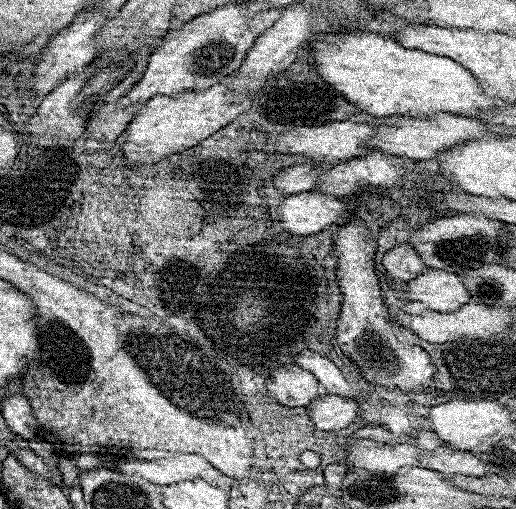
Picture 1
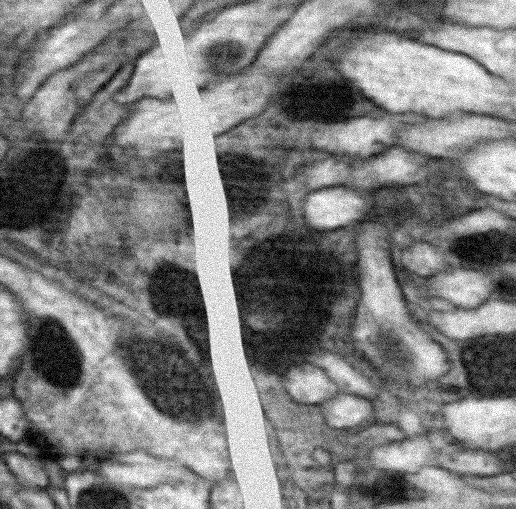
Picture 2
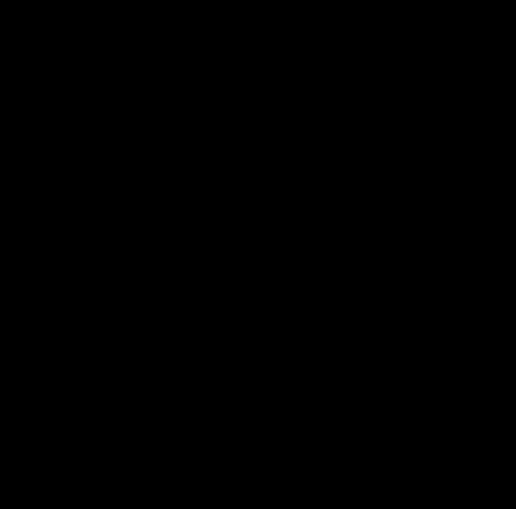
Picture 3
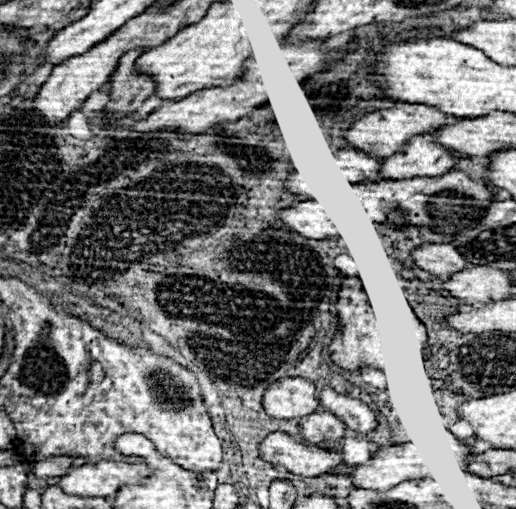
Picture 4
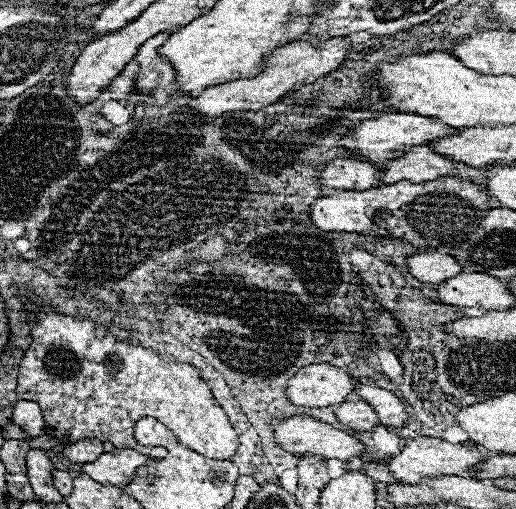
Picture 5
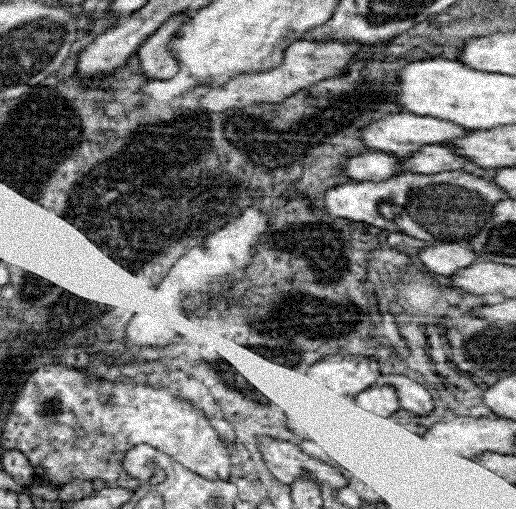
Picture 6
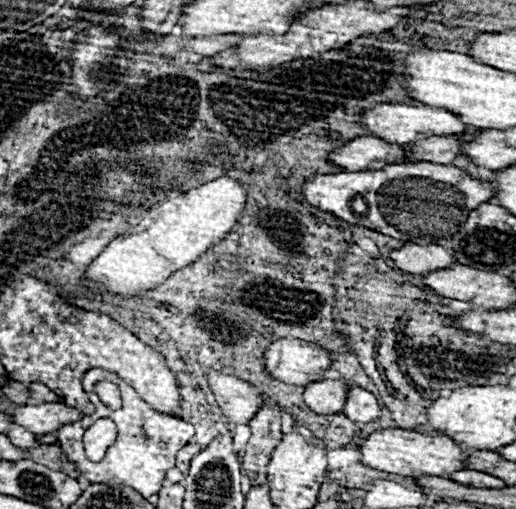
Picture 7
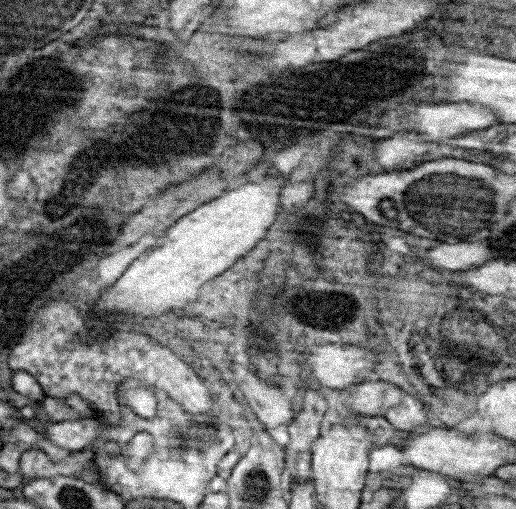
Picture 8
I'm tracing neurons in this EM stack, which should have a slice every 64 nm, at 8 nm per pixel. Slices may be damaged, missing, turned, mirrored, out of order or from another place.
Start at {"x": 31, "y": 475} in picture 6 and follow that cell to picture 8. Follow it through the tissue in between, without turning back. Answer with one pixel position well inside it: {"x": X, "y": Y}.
{"x": 24, "y": 383}

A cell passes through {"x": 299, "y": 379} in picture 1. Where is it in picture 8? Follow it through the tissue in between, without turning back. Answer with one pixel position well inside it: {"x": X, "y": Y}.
{"x": 340, "y": 367}

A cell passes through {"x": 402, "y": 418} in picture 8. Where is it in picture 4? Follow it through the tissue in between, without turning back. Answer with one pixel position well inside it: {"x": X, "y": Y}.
{"x": 356, "y": 416}

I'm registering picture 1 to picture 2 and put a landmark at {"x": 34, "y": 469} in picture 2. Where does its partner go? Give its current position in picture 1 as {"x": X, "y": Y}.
{"x": 48, "y": 466}

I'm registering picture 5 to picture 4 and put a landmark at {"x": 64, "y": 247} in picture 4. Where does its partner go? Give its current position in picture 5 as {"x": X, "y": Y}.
{"x": 74, "y": 243}

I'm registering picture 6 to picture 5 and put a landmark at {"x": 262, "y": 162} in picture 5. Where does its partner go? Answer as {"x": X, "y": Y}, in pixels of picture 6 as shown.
{"x": 265, "y": 157}

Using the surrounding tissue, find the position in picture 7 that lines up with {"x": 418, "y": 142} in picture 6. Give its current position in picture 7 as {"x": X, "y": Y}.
{"x": 402, "y": 131}

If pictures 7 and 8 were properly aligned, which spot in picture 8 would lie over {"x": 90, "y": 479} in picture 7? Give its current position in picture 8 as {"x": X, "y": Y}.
{"x": 131, "y": 493}

